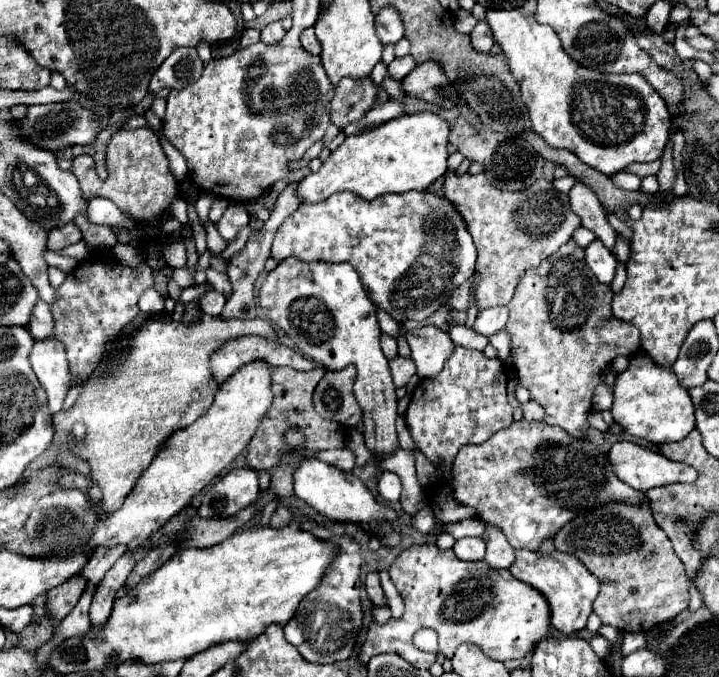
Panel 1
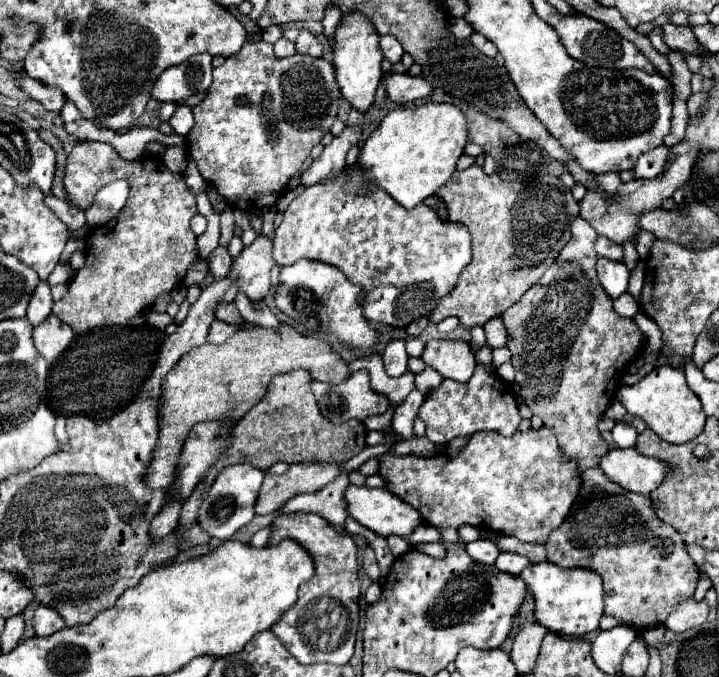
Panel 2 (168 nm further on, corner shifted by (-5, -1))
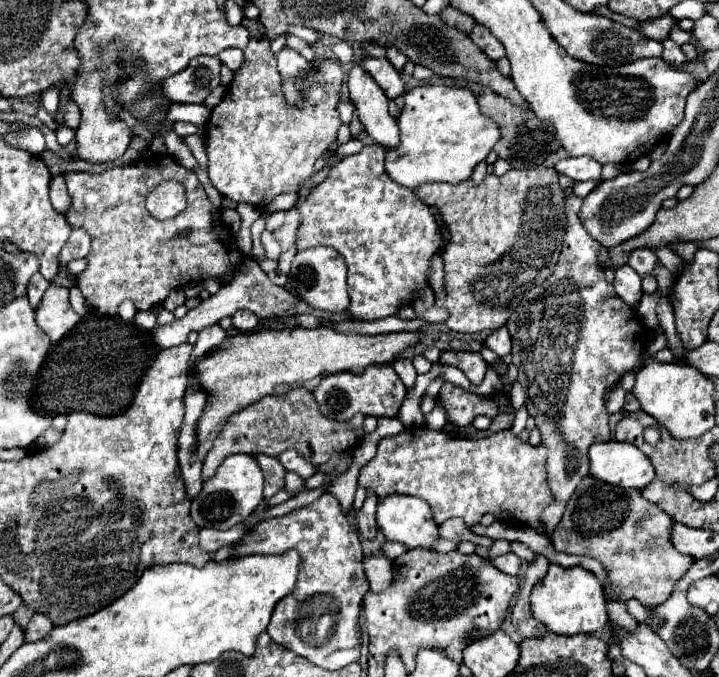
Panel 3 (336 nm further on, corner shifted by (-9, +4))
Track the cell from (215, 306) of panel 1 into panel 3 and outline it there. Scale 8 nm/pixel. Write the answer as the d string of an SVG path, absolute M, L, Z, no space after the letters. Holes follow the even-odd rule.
M240 309L238 313L232 315L232 325L240 331L252 331L258 325L258 317L246 309Z

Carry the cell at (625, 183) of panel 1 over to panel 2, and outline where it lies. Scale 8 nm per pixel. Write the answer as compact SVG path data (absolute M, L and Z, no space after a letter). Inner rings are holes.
M606 172L606 174L596 174L594 176L594 182L596 182L596 186L600 188L600 190L604 190L606 194L612 194L622 182L620 182L620 178L618 178L618 174L616 172Z

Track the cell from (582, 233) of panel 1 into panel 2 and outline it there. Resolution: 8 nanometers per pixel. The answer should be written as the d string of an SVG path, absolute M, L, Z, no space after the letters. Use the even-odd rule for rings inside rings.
M598 236L598 240L596 240L596 254L602 256L602 258L616 260L616 262L622 262L624 260L622 246L618 246L618 244L610 242L608 238L602 238L602 236Z

